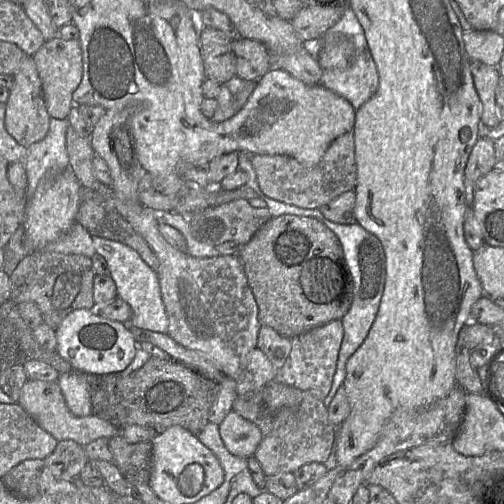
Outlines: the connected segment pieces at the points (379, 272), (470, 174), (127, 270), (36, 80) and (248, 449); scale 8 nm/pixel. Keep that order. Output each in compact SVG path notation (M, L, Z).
M238 152L239 169L244 171L248 176L246 186L251 188L252 190L254 190L256 192L258 198L260 198L261 200L266 202L267 208L269 209L272 217L279 217L281 215L297 215L297 216L304 216L304 217L313 217L313 218L316 218L319 221L321 221L323 224L325 224L338 237L340 244L342 246L342 249L343 249L344 259L346 261L346 264L348 266L348 269L349 269L351 276L352 276L352 279L353 279L354 299L353 299L351 308L348 310L348 312L341 319L342 325L344 328L344 334L343 334L343 340L342 340L342 344L341 344L340 351L339 351L337 368L336 368L336 372L334 374L334 378L332 381L331 389L330 389L328 395L326 396L326 398L323 400L325 406L328 408L329 404L333 400L336 392L338 391L340 386L343 385L343 381L344 381L345 375L346 375L347 360L364 342L364 340L366 339L368 332L369 332L369 330L370 330L370 328L371 328L371 326L372 326L372 324L376 318L378 308L380 305L380 300L381 300L383 290L384 290L384 283L385 283L385 253L384 253L384 249L383 249L383 246L382 246L380 240L375 235L366 231L358 223L354 223L354 224L350 224L350 225L334 223L334 222L326 219L323 216L323 214L319 211L319 209L317 209L317 208L315 208L315 209L300 208L300 207L297 207L294 205L290 205L290 204L286 204L286 203L274 200L272 198L269 198L265 194L263 194L260 187L259 187L257 177L256 177L256 173L252 167L250 155L255 155L255 154Z
M481 136L474 145L464 171L466 204L472 208L478 180L494 169L496 156L493 136Z
M92 236L92 243L96 253L103 256L108 264L109 275L116 284L118 297L131 307L132 317L129 325L139 329L167 333L168 317L157 272L134 249L125 244L98 236Z
M25 56L19 70L13 75L14 85L6 103L5 129L23 147L42 140L49 131L50 115L45 105L41 80L33 56Z
M233 410L220 423L219 432L227 450L244 459L254 456L262 439L259 427Z

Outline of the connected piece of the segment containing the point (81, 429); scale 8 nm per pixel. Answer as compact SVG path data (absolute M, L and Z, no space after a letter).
M28 380L22 387L19 404L45 431L50 433L58 442L73 440L85 446L98 438L110 439L119 435L120 429L93 414L77 417L68 409L58 381Z

